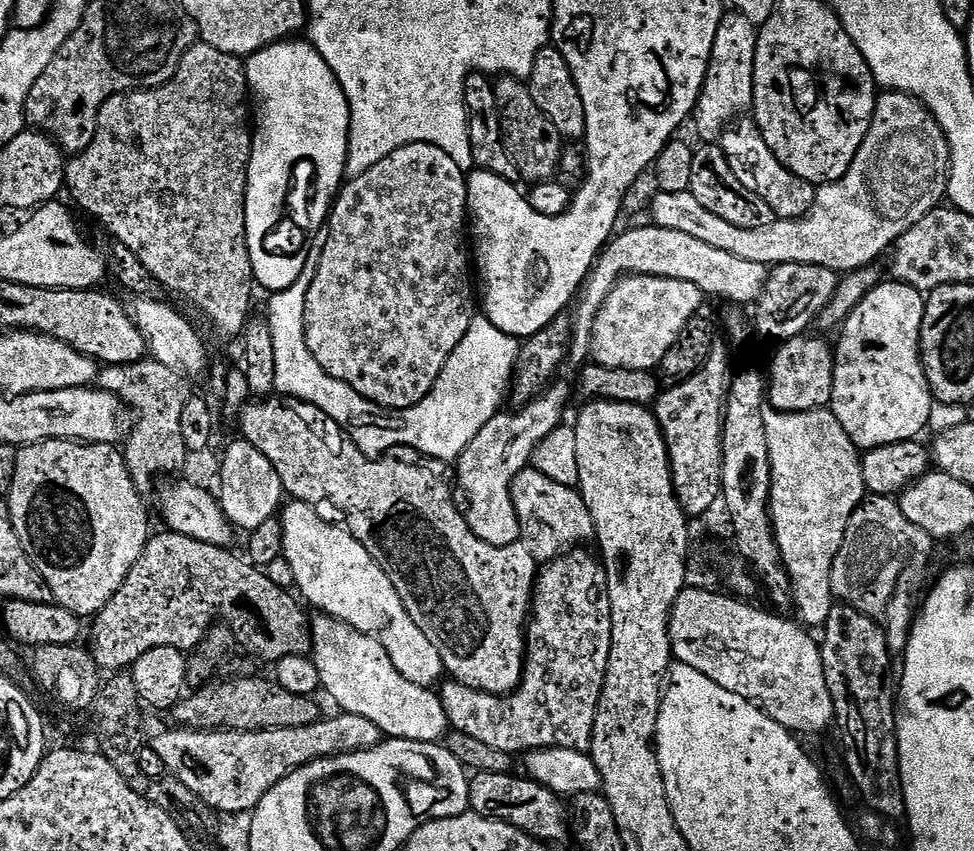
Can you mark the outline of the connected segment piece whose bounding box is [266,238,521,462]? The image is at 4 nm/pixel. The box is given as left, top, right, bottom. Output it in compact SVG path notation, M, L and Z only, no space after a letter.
M316 239L311 241L308 261L302 274L298 274L298 282L294 282L294 286L286 286L286 290L273 292L267 297L266 315L270 322L270 334L274 338L276 392L282 396L292 396L296 400L310 402L314 406L318 406L318 410L330 414L330 418L334 418L334 422L338 422L338 426L344 428L344 433L360 447L362 454L367 456L380 458L391 453L388 452L391 448L413 448L414 451L421 452L424 456L433 456L436 460L449 460L449 462L459 460L461 454L466 450L466 446L470 442L474 442L474 438L478 438L478 430L482 430L482 426L486 426L486 422L490 422L490 418L494 418L496 413L501 411L502 404L500 402L503 398L505 400L506 393L514 380L516 361L520 359L521 341L517 337L498 330L498 326L494 326L483 314L477 314L472 317L470 330L466 330L466 338L462 338L462 342L458 342L454 354L450 354L446 366L434 382L430 394L426 398L422 398L420 404L395 410L378 406L372 400L362 398L362 394L358 394L358 390L346 386L346 382L338 382L338 378L330 378L326 374L326 370L322 370L322 366L318 366L314 354L310 354L310 346L306 346L306 334L304 333L306 294L310 290L310 282L314 282L316 267L322 258L322 250L324 249L323 239Z

